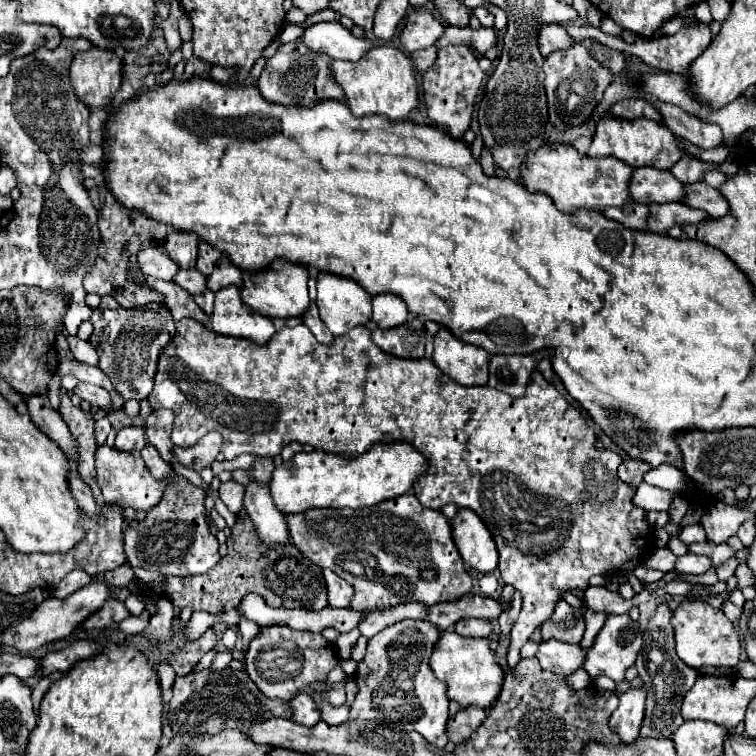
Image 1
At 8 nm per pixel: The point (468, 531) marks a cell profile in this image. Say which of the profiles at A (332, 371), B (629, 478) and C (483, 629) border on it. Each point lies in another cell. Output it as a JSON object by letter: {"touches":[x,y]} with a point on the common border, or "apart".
{"A":{"touches":[487,530]},"B":"apart","C":"apart"}

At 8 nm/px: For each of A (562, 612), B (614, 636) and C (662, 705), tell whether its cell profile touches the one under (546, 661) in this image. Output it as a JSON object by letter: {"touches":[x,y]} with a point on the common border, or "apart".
{"A":{"touches":[561,640]},"B":{"touches":[585,659]},"C":"apart"}

